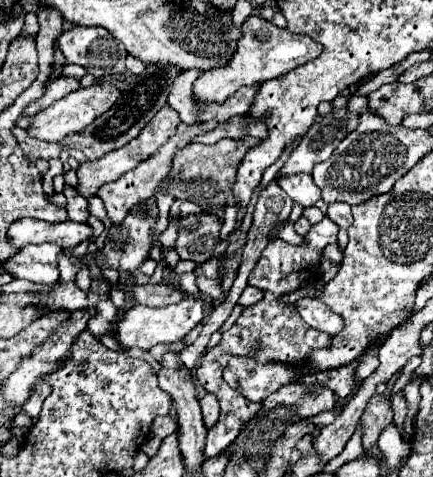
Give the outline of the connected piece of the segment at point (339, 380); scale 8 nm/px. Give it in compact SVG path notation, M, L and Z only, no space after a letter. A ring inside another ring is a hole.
M363 356L355 358L353 362L341 366L341 368L333 368L333 370L325 370L325 372L315 372L311 376L307 376L303 380L303 384L319 384L319 386L327 386L335 392L335 396L339 398L347 398L351 396L351 392L359 386L355 374L357 374L357 366L361 362Z

